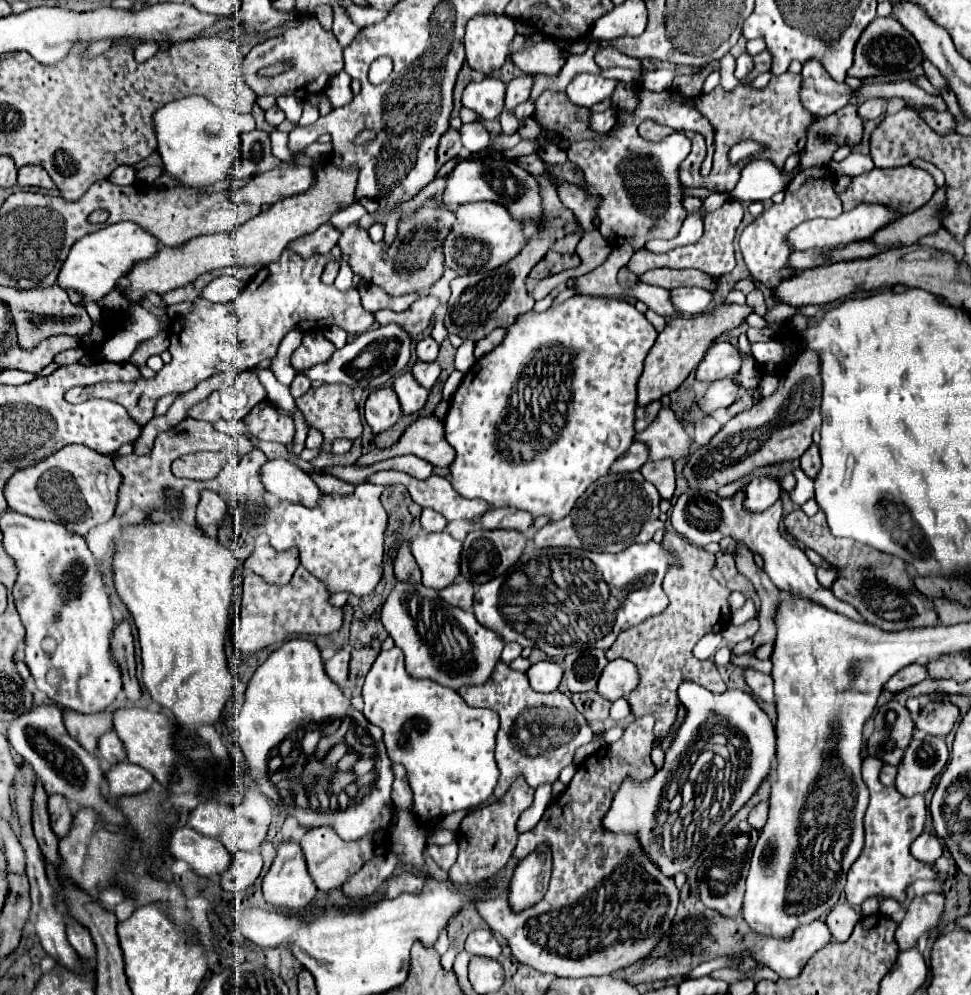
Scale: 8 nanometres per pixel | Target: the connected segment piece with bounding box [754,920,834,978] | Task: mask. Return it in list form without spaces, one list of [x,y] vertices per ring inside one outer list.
[[[816,920],[802,928],[796,928],[790,940],[766,938],[762,950],[754,952],[754,958],[772,968],[780,978],[794,978],[802,972],[804,964],[814,952],[832,942],[834,936],[830,934],[826,922]]]

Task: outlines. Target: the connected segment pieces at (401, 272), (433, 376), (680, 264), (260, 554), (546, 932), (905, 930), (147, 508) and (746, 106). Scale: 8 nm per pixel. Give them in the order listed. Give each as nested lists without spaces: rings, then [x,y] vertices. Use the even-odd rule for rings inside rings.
[[[428,198],[414,214],[404,216],[394,244],[374,244],[366,230],[358,230],[356,224],[348,226],[338,246],[342,254],[348,254],[348,264],[354,274],[358,274],[366,284],[374,284],[388,292],[388,296],[402,296],[410,292],[422,292],[430,288],[444,274],[444,254],[442,244],[452,230],[454,212],[442,208],[438,198]]]
[[[416,362],[416,364],[412,366],[412,376],[416,376],[416,380],[418,380],[426,390],[430,390],[430,388],[436,384],[438,376],[440,376],[440,366],[438,366],[436,362],[430,362],[430,364],[426,364],[426,362]]]
[[[728,200],[724,202],[718,210],[704,214],[704,236],[700,238],[698,244],[694,246],[680,246],[674,248],[670,252],[664,254],[656,254],[650,252],[646,248],[640,248],[634,252],[634,256],[630,258],[630,262],[626,264],[626,268],[634,274],[634,276],[642,276],[644,272],[652,270],[652,268],[698,268],[710,276],[724,276],[728,274],[732,268],[736,266],[735,252],[734,252],[734,234],[736,228],[740,226],[744,216],[744,208],[738,200]]]
[[[270,544],[258,546],[244,562],[248,570],[258,572],[260,576],[264,576],[266,582],[272,582],[272,584],[290,582],[298,564],[300,564],[300,558],[296,548],[288,548],[288,552],[276,552]]]
[[[652,716],[636,718],[624,730],[618,742],[604,746],[590,758],[586,758],[578,766],[568,788],[552,802],[552,808],[544,810],[544,816],[538,822],[538,826],[532,832],[522,834],[522,838],[518,838],[518,848],[514,852],[514,858],[518,862],[524,860],[526,854],[532,854],[540,844],[548,844],[552,852],[550,886],[544,894],[544,900],[540,900],[536,908],[528,908],[528,912],[512,912],[512,908],[508,908],[508,888],[488,900],[480,900],[480,904],[474,904],[478,914],[486,920],[486,924],[508,940],[508,946],[518,962],[556,976],[604,976],[648,956],[660,940],[660,936],[670,928],[680,898],[674,878],[660,874],[660,868],[656,868],[656,864],[648,860],[648,854],[642,852],[640,840],[636,840],[636,836],[608,832],[602,826],[602,818],[608,812],[614,794],[626,778],[644,782],[656,774],[656,768],[650,760],[652,742],[656,738],[652,728]],[[576,904],[578,912],[558,912]]]
[[[930,892],[920,898],[914,898],[906,906],[906,916],[896,930],[896,942],[900,950],[914,948],[922,934],[928,934],[940,924],[944,912],[944,900],[946,900],[944,894]]]
[[[186,418],[178,426],[166,430],[166,432],[160,432],[156,436],[156,442],[154,442],[154,448],[152,448],[150,454],[146,454],[146,456],[130,454],[130,456],[124,456],[124,458],[114,458],[114,466],[124,478],[124,482],[120,486],[120,500],[118,500],[118,506],[116,506],[116,516],[122,518],[132,508],[138,508],[142,512],[152,514],[152,512],[164,510],[164,508],[196,506],[200,502],[200,492],[202,490],[220,492],[222,490],[220,478],[214,478],[214,480],[208,480],[208,482],[198,482],[198,480],[188,480],[188,478],[186,480],[176,478],[172,474],[170,464],[178,456],[194,454],[194,452],[222,452],[222,454],[226,454],[226,458],[228,458],[226,466],[230,466],[230,468],[234,468],[240,462],[240,442],[238,442],[238,438],[224,436],[222,432],[214,430],[214,426],[210,422]]]
[[[784,72],[780,76],[772,76],[770,84],[760,90],[754,90],[750,86],[738,86],[728,92],[722,86],[716,86],[710,94],[702,94],[698,98],[684,100],[684,104],[692,104],[718,130],[716,130],[714,166],[708,176],[700,174],[700,164],[706,156],[705,140],[696,132],[686,132],[686,136],[692,140],[692,152],[679,167],[679,178],[683,186],[686,188],[702,187],[710,192],[730,192],[730,188],[736,186],[736,182],[740,180],[742,164],[732,166],[728,162],[728,150],[740,140],[758,140],[758,142],[766,144],[768,150],[762,152],[760,158],[772,160],[772,164],[776,164],[776,168],[784,168],[786,158],[790,154],[800,152],[800,140],[802,140],[802,150],[804,150],[806,128],[812,122],[812,114],[798,100],[798,88],[800,88],[800,74]]]

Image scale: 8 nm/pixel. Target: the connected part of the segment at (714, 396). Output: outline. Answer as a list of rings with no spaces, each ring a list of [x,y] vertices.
[[[722,378],[708,386],[704,396],[696,400],[696,406],[702,414],[712,414],[714,410],[728,408],[736,398],[738,398],[738,386],[732,380]]]

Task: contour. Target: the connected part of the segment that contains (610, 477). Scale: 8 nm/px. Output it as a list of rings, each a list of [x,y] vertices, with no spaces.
[[[624,472],[624,474],[606,474],[596,480],[584,496],[578,498],[572,512],[554,524],[546,524],[538,530],[532,542],[538,548],[552,546],[572,546],[586,548],[594,552],[620,552],[632,544],[632,526],[634,526],[634,542],[650,542],[656,530],[664,530],[664,522],[660,522],[658,514],[660,494],[658,490],[644,480],[642,472]]]

